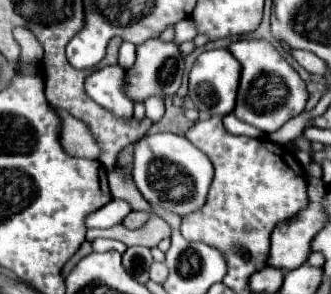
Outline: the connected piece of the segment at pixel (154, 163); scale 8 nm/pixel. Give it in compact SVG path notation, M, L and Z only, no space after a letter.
M175 133L145 135L135 143L135 163L133 181L143 199L149 203L177 213L181 219L195 213L205 205L205 197L213 179L213 165L209 157L189 143L187 137Z

